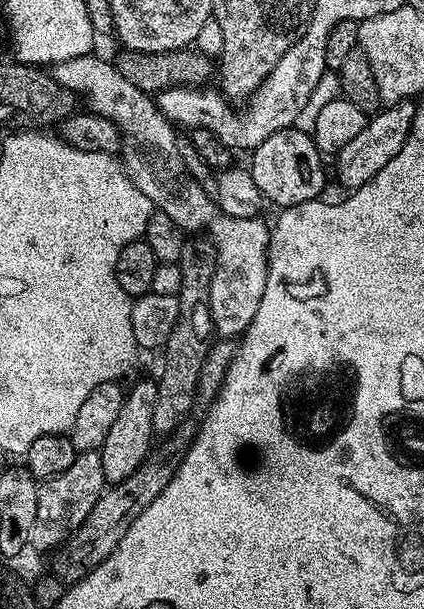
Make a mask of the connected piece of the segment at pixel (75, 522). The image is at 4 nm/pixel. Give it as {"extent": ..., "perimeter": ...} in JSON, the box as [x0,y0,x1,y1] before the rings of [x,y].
{"extent":[31,452,104,551],"perimeter":[[[99,452],[77,453],[74,463],[62,475],[47,478],[38,491],[38,515],[34,519],[34,535],[31,548],[55,551],[80,528],[94,511],[94,503],[104,493],[104,458]]]}

